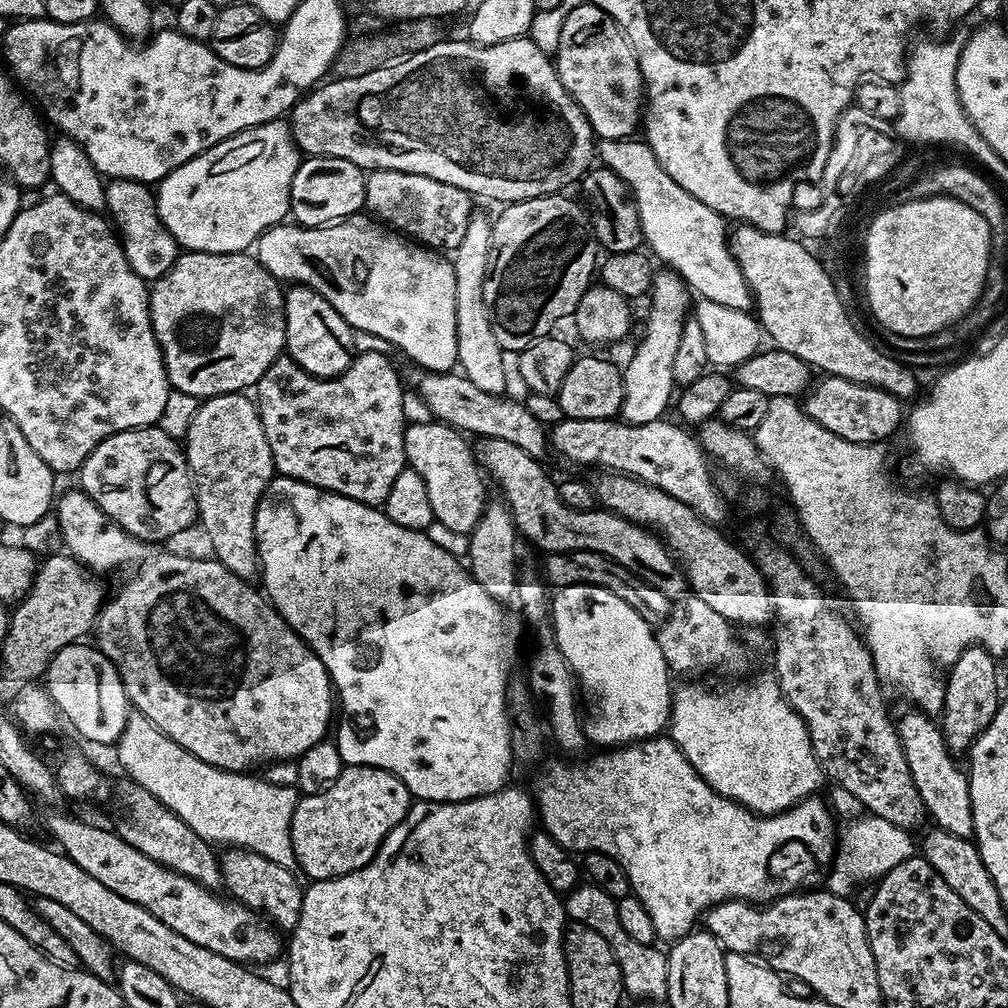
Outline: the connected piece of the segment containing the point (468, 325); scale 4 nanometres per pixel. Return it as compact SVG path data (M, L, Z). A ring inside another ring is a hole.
M473 214L466 226L466 235L462 237L462 242L458 242L450 259L454 266L454 306L458 334L456 362L459 371L467 380L474 382L478 390L497 397L505 391L504 383L508 380L508 372L504 369L506 353L501 348L498 338L494 338L484 297L484 279L488 276L491 240L492 220L480 214Z

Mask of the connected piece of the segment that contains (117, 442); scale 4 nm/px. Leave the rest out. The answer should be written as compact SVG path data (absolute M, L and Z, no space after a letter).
M153 426L151 428L135 428L134 430L126 430L114 434L110 438L106 438L102 442L98 442L98 446L94 446L94 450L86 458L86 462L80 465L78 469L78 477L80 476L79 487L87 496L92 499L108 517L114 521L122 530L126 530L134 538L145 542L164 542L160 540L168 540L171 536L176 536L179 532L187 530L191 524L197 523L198 517L196 514L196 494L192 487L192 474L188 471L188 459L184 456L183 447L168 432L163 432L163 427Z

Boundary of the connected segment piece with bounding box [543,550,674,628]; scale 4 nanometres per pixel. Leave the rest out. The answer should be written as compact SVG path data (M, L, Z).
M570 550L569 552L549 552L543 557L543 579L554 588L562 589L568 585L594 585L609 590L616 598L621 598L632 610L638 611L639 617L653 628L669 618L673 601L656 587L638 578L632 571L626 570L622 562L614 562L614 558L606 558L606 554L598 554L594 550Z

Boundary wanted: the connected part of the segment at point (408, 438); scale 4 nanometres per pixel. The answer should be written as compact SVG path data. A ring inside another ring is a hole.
M408 424L404 429L404 458L407 467L416 471L426 486L433 521L448 532L470 534L484 513L485 477L477 453L464 440L467 439L448 424Z

